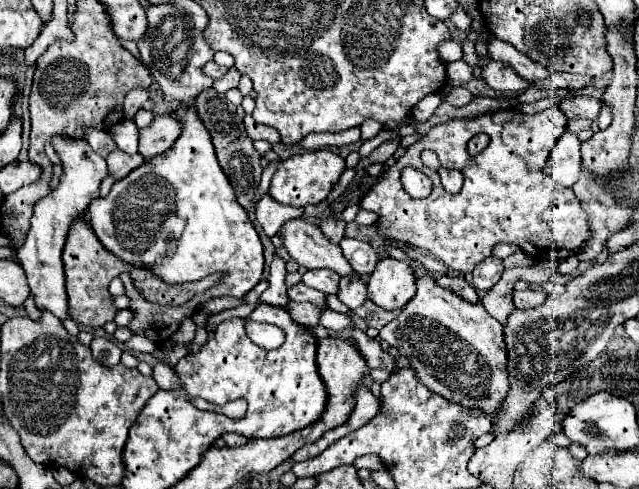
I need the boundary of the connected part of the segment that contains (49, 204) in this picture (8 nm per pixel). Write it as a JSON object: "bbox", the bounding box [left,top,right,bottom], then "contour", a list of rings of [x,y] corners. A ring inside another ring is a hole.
{"bbox":[17,136,107,320],"contour":[[[55,136],[51,144],[61,160],[63,174],[59,178],[59,186],[53,188],[49,196],[43,196],[35,204],[35,212],[31,216],[31,228],[27,232],[23,246],[17,250],[17,258],[27,274],[29,288],[35,296],[37,308],[45,308],[53,312],[59,320],[65,320],[69,316],[69,306],[67,306],[61,252],[63,252],[71,224],[79,218],[85,218],[85,214],[89,212],[91,200],[99,196],[99,186],[107,176],[107,162],[105,158],[101,158],[97,152],[91,150],[87,140]]]}

